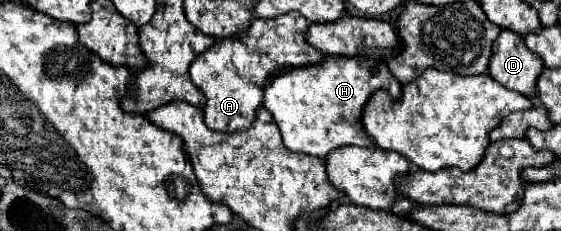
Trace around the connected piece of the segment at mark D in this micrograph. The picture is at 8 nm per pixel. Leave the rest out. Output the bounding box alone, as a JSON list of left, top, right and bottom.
[488,30,544,98]

